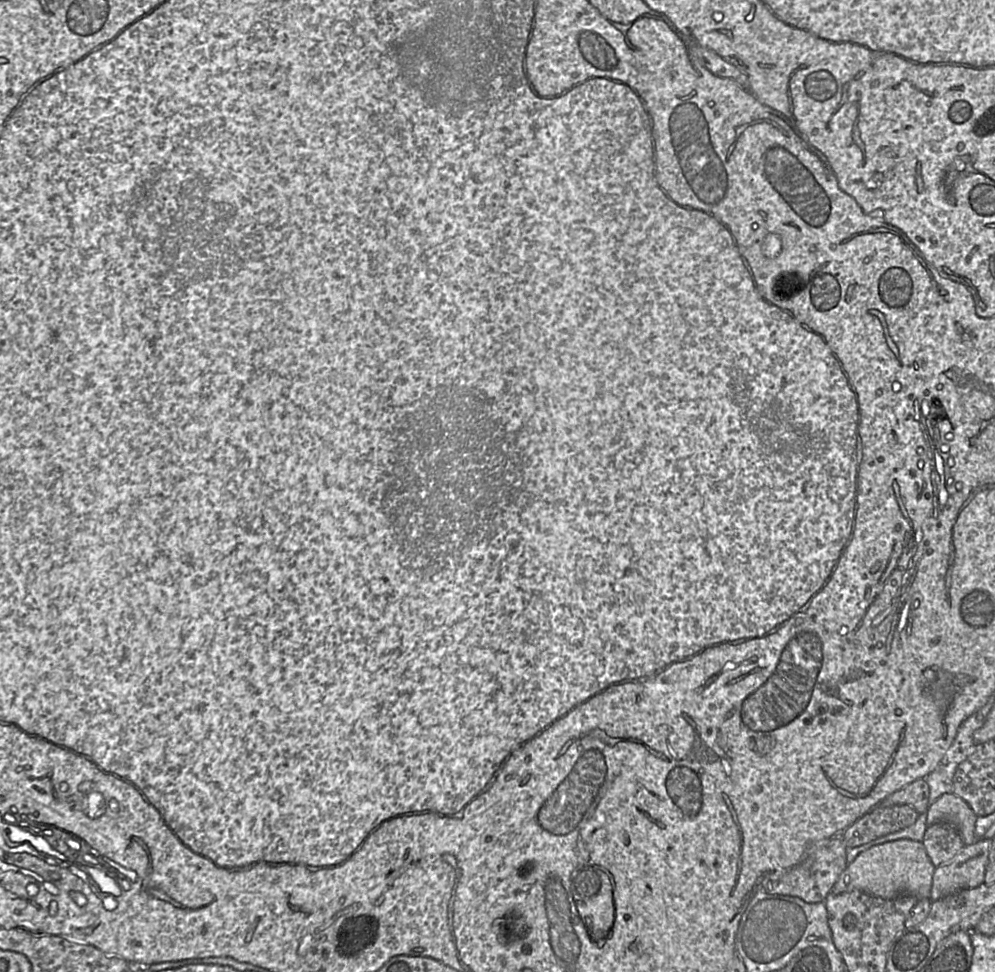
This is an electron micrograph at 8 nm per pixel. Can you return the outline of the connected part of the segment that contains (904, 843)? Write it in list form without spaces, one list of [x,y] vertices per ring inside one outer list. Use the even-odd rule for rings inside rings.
[[[899,839],[870,847],[861,852],[839,876],[831,892],[841,894],[860,890],[884,899],[911,895],[918,900],[930,898],[935,866],[921,841]]]

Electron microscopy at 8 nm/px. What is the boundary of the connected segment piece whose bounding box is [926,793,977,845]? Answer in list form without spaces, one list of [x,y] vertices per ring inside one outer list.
[[[946,793],[940,796],[927,810],[927,826],[938,822],[953,825],[962,837],[965,845],[976,842],[975,823],[977,815],[959,796]]]

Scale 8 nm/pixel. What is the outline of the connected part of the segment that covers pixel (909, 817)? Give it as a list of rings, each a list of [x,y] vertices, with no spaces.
[[[909,805],[876,806],[840,835],[846,847],[854,848],[913,825],[919,814]]]

